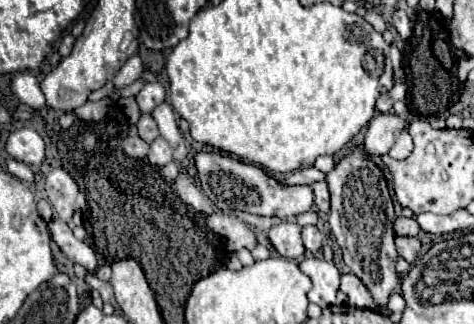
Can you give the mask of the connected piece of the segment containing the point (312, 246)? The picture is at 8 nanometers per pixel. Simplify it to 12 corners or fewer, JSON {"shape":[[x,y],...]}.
{"shape":[[305,225],[301,237],[307,253],[323,247],[323,233],[315,225]]}

